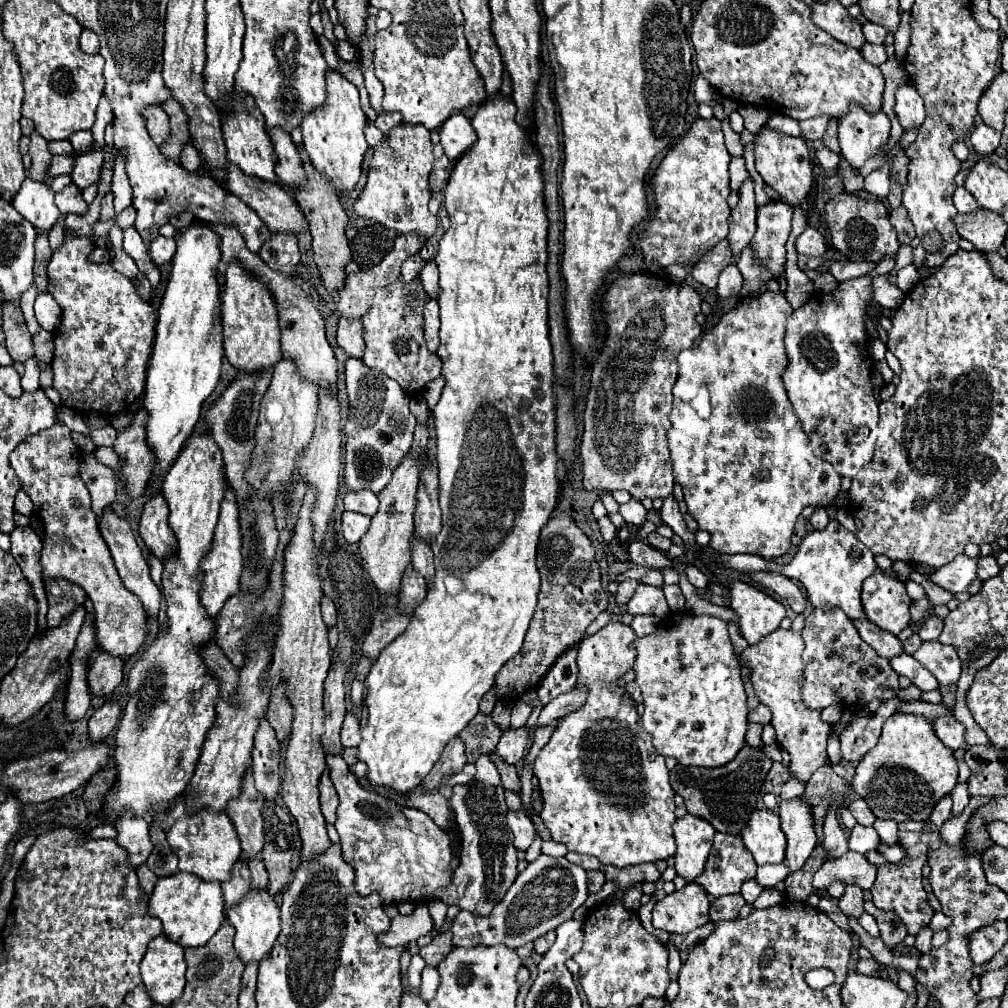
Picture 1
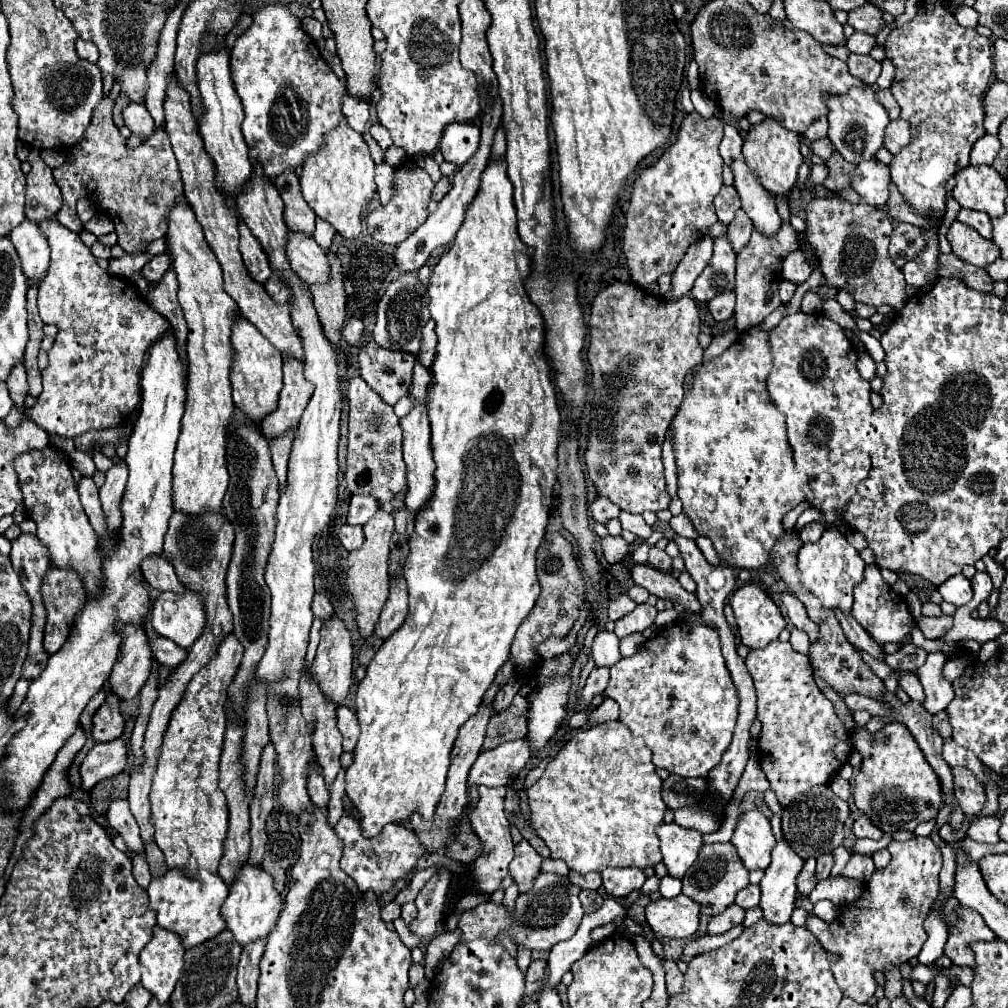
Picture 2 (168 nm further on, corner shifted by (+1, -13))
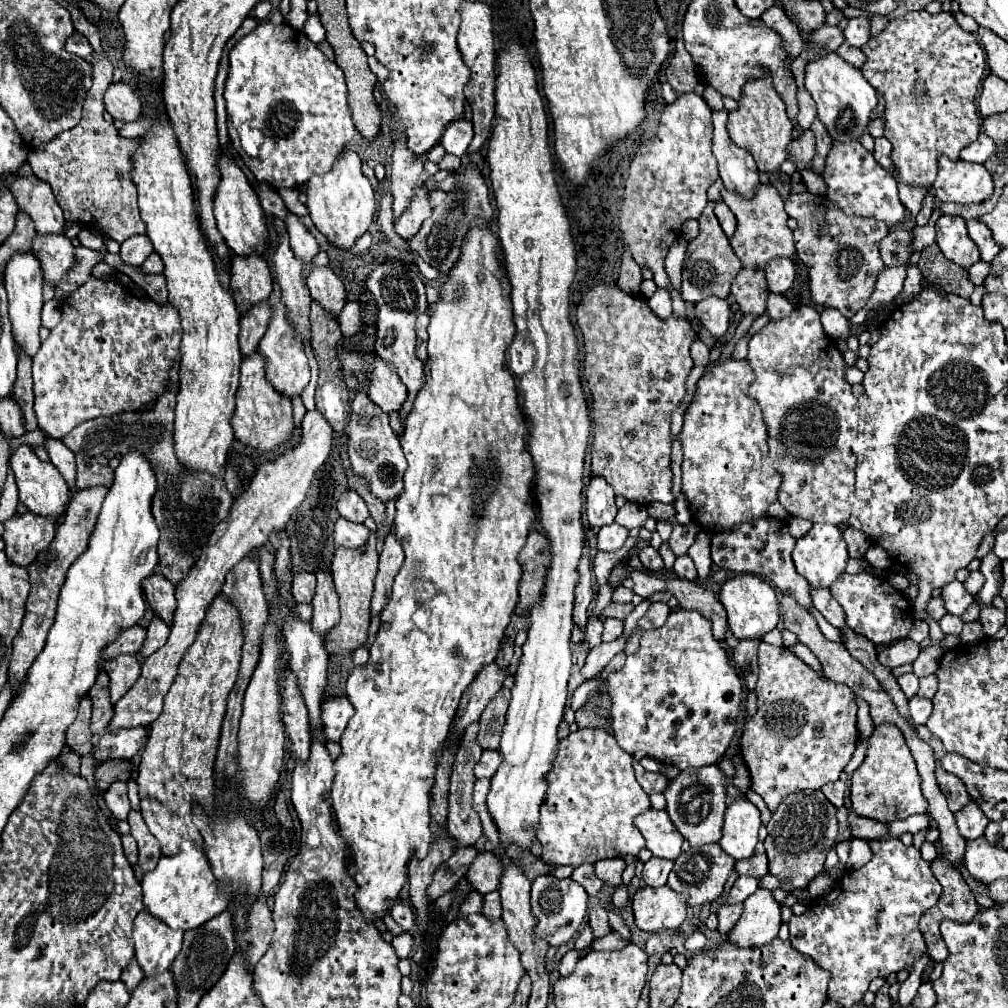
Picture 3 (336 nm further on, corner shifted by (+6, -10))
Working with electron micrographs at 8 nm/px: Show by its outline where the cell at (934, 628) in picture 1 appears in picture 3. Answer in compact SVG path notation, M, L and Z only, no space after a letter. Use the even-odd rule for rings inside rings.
M932 598L932 600L928 602L928 606L926 606L926 614L938 622L938 620L946 614L946 608L944 608L942 598Z

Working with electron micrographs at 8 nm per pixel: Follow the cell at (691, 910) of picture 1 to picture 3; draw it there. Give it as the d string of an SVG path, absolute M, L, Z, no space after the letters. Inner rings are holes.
M670 886L662 888L640 888L632 898L634 922L644 932L660 932L660 930L676 930L686 920L686 894L674 892Z

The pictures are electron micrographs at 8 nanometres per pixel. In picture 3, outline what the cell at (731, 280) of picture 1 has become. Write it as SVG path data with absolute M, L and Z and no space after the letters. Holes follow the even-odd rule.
M710 296L696 304L696 316L712 336L724 336L730 320L730 306L726 300Z

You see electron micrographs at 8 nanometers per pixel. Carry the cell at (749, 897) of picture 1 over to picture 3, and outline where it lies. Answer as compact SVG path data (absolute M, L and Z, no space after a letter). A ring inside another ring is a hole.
M738 876L738 880L730 888L728 904L744 902L750 894L754 894L754 890L758 890L758 880L754 876Z

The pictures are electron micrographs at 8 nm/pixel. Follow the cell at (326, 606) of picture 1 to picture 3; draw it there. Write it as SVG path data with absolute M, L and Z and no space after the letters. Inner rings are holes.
M298 572L292 580L292 594L296 602L312 602L316 588L316 576L310 572Z

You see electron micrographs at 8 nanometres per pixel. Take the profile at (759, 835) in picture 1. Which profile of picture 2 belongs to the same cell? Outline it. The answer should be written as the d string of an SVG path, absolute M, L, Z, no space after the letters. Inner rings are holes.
M761 811L741 813L735 833L731 837L731 845L737 849L737 855L749 871L765 871L771 863L771 849L775 847L769 819Z

